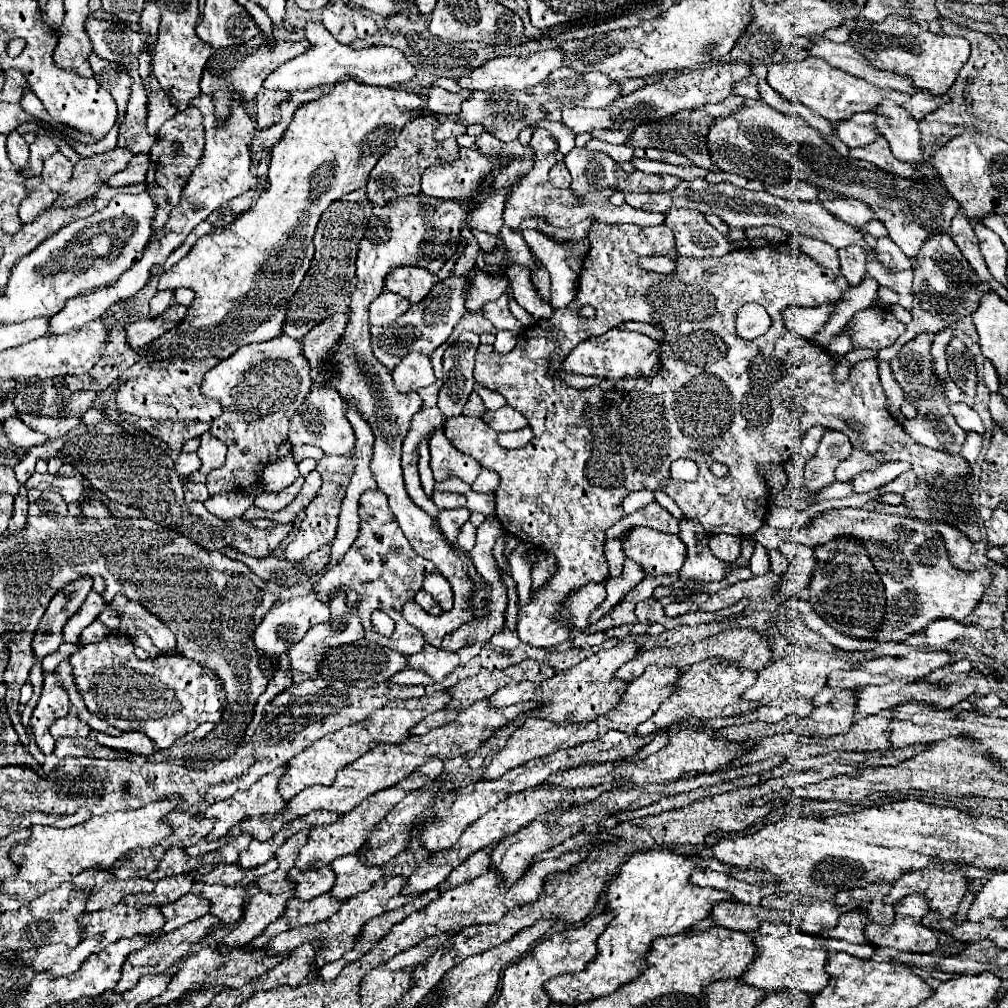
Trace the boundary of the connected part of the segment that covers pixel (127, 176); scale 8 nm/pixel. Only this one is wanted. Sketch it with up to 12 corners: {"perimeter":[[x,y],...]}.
{"perimeter":[[136,154],[126,170],[114,174],[110,188],[142,184],[150,166],[146,154]]}

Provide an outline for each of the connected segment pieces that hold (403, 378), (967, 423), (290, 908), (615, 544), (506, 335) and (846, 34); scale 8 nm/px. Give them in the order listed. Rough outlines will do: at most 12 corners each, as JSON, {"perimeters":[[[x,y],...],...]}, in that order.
{"perimeters":[[[406,354],[392,370],[400,394],[434,384],[430,358]],[[950,404],[950,414],[966,432],[984,434],[984,424],[968,404]],[[330,892],[286,904],[290,926],[306,926],[330,918],[342,902]],[[620,538],[606,540],[610,575],[622,574],[624,552]],[[498,330],[494,348],[508,352],[516,346],[516,334],[512,330]],[[842,25],[830,30],[830,39],[836,43],[849,40],[852,29]]]}

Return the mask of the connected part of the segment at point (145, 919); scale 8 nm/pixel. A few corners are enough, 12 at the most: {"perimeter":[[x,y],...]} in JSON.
{"perimeter":[[158,906],[112,908],[80,914],[86,936],[102,934],[100,952],[120,938],[162,928]]}

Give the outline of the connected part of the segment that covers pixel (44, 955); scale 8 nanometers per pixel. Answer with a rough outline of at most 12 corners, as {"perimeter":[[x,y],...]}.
{"perimeter":[[86,938],[74,948],[48,944],[28,950],[22,960],[38,972],[68,976],[98,946]]}

